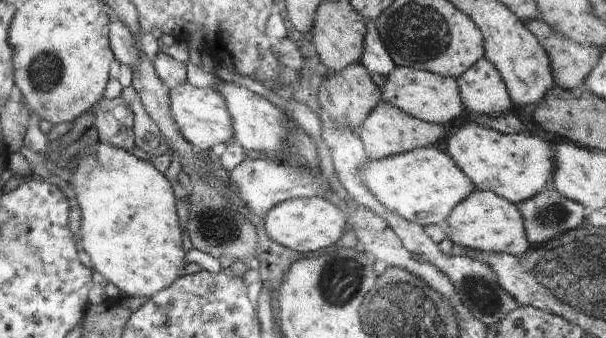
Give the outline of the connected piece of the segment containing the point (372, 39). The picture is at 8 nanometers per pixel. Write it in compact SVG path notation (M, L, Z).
M367 23L366 37L364 41L364 53L360 63L366 67L370 75L389 76L396 69L393 59L383 46L378 30L373 23Z

